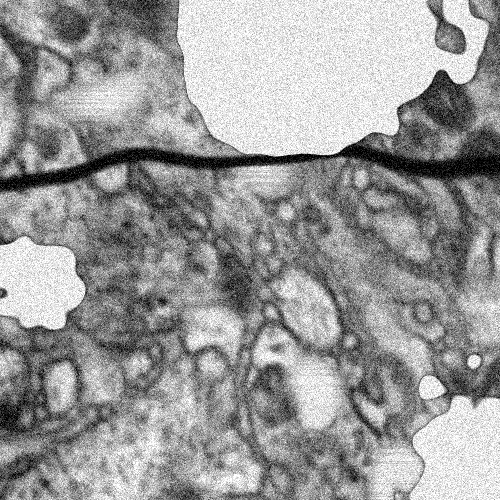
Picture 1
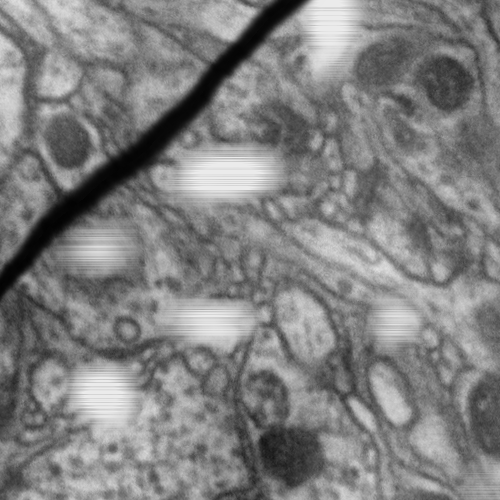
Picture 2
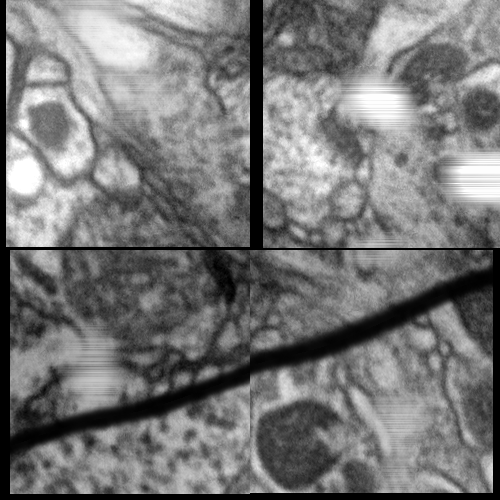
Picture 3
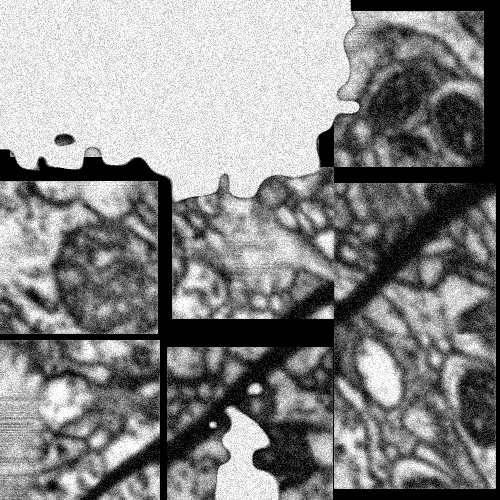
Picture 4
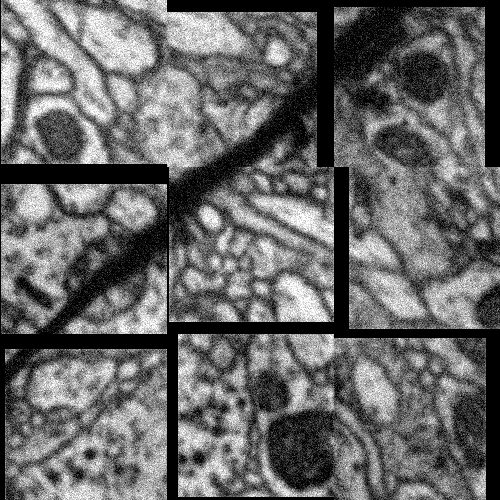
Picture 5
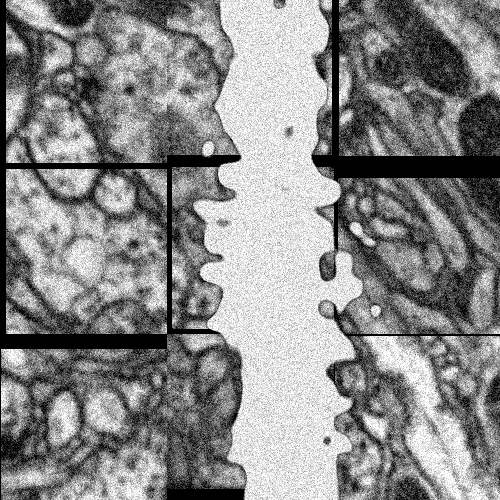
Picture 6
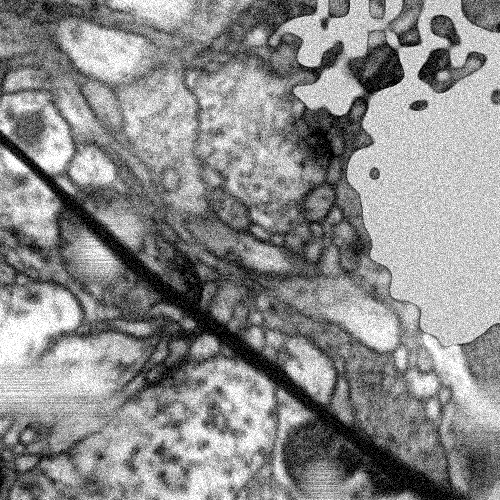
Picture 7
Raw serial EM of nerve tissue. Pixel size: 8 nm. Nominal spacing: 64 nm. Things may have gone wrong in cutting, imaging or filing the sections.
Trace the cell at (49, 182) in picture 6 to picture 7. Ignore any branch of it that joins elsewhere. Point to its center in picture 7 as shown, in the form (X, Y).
(31, 120)

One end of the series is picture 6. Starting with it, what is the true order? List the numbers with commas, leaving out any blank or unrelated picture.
6, 1, 2, 4, 5, 3, 7

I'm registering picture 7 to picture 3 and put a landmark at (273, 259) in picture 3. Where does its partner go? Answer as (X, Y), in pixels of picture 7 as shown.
(255, 261)

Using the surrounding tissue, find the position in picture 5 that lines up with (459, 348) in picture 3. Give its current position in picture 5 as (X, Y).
(452, 370)

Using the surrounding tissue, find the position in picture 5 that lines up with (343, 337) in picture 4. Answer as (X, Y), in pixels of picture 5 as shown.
(334, 354)

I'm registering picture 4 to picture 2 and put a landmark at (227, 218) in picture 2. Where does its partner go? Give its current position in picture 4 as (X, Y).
(261, 232)

